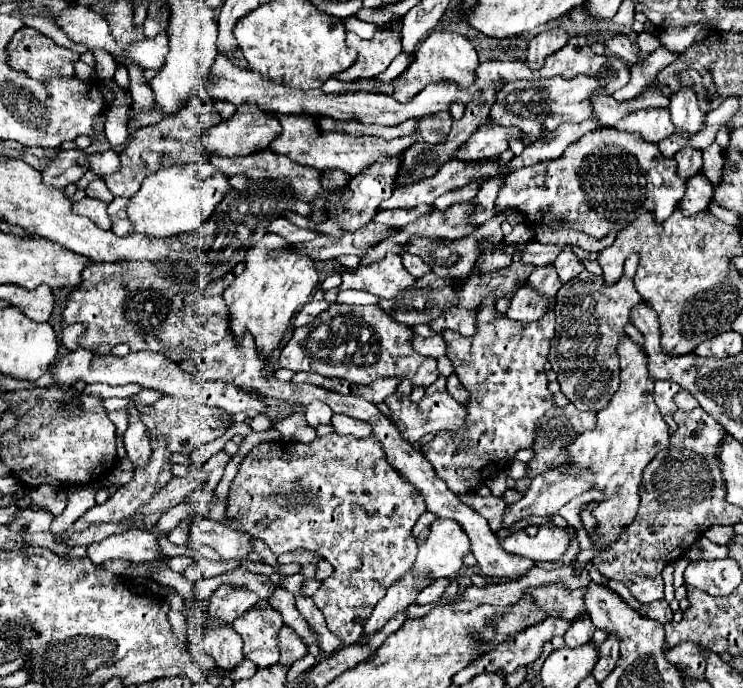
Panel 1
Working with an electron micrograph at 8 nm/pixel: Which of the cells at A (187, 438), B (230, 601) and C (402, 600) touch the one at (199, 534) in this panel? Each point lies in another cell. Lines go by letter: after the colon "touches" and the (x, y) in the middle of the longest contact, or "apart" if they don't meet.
A: apart
B: apart
C: apart

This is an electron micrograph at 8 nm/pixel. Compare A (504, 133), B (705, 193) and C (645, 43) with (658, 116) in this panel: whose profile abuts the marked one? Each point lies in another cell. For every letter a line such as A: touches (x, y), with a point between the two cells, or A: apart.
A: apart
B: apart
C: apart

